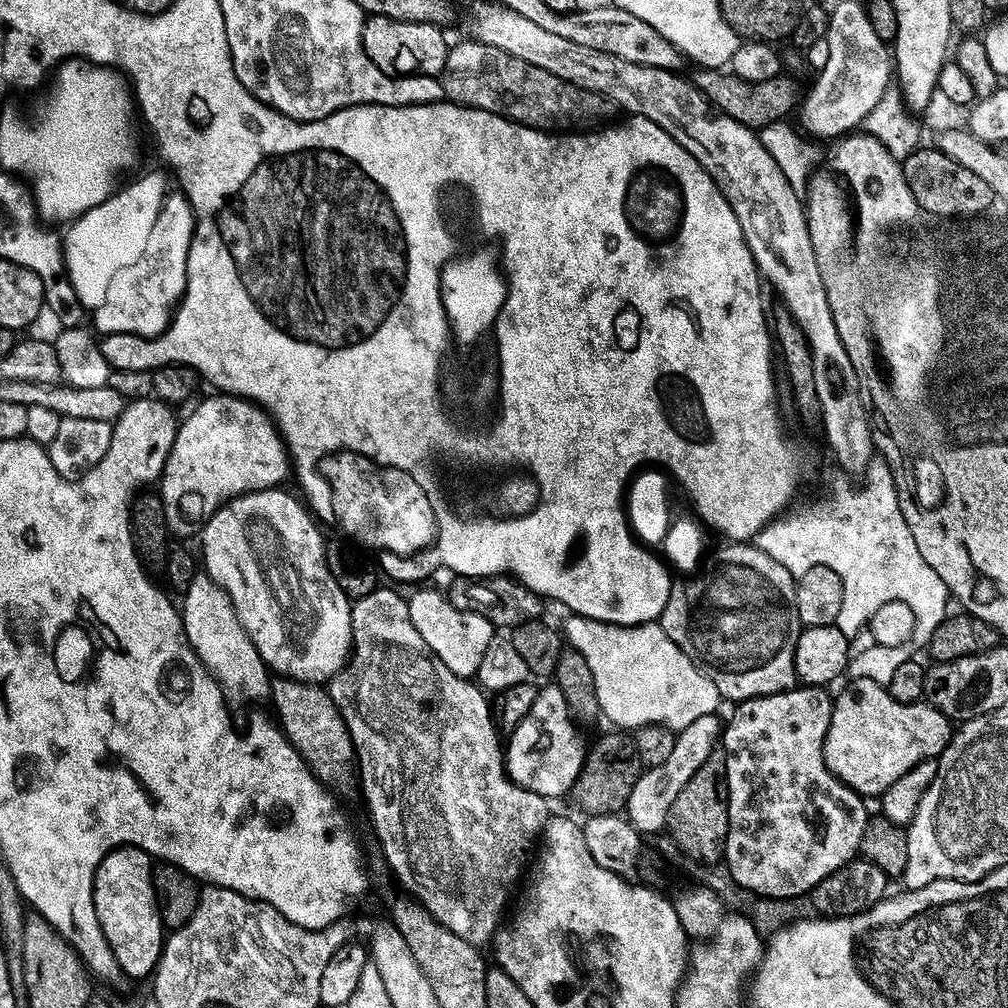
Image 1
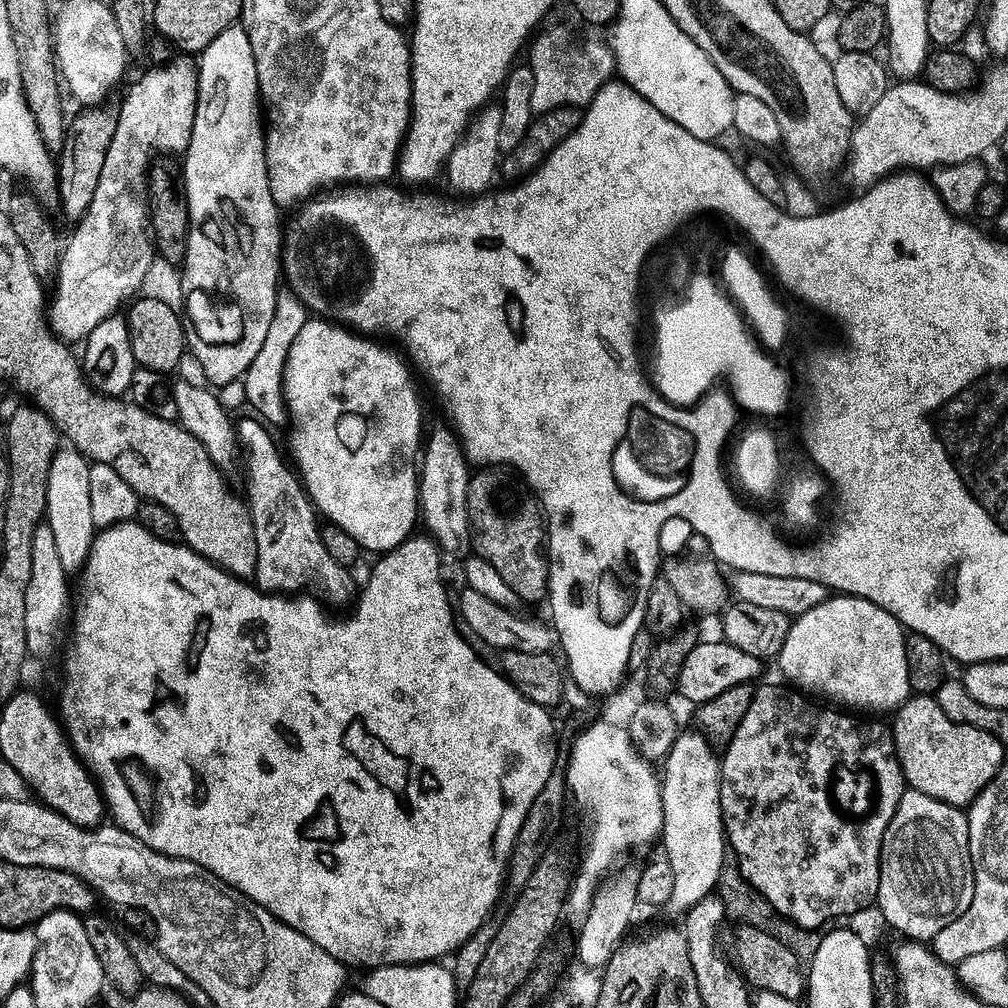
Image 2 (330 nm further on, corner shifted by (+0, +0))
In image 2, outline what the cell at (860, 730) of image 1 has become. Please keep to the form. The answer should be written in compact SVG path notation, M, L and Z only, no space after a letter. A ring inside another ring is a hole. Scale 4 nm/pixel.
M913 695L898 711L895 713L894 719L896 724L891 725L892 738L896 741L896 756L900 760L900 765L904 771L905 785L913 792L921 792L926 794L930 798L934 798L938 802L943 804L951 804L953 808L959 808L961 810L967 809L973 804L982 793L984 793L988 787L992 784L992 780L1000 773L1000 767L1006 762L1006 745L1002 742L998 742L998 738L994 738L994 734L986 734L986 730L978 730L974 726L966 726L965 724L955 724L950 722L950 718L946 718L946 714L942 714L942 706L938 706L935 695L933 696L919 696Z

